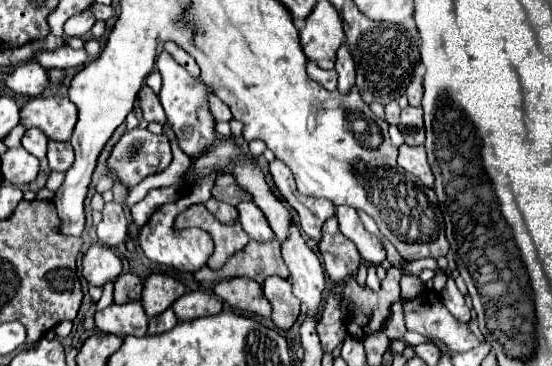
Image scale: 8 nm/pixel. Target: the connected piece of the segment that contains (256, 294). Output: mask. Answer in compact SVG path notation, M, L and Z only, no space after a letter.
M249 278L221 280L215 284L213 292L215 292L215 296L225 300L233 308L255 312L263 318L271 316L271 304L263 296L263 290L255 280L249 280Z

